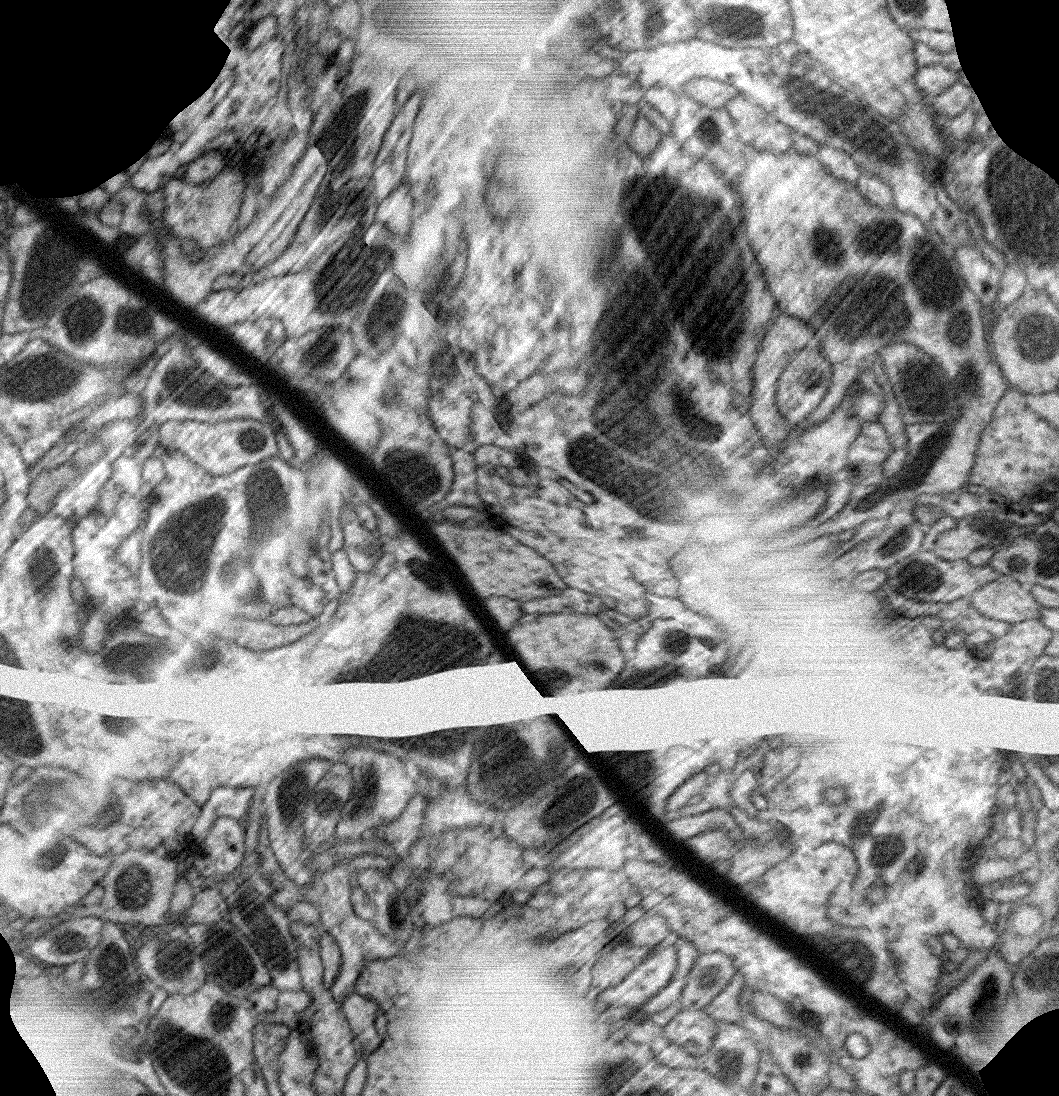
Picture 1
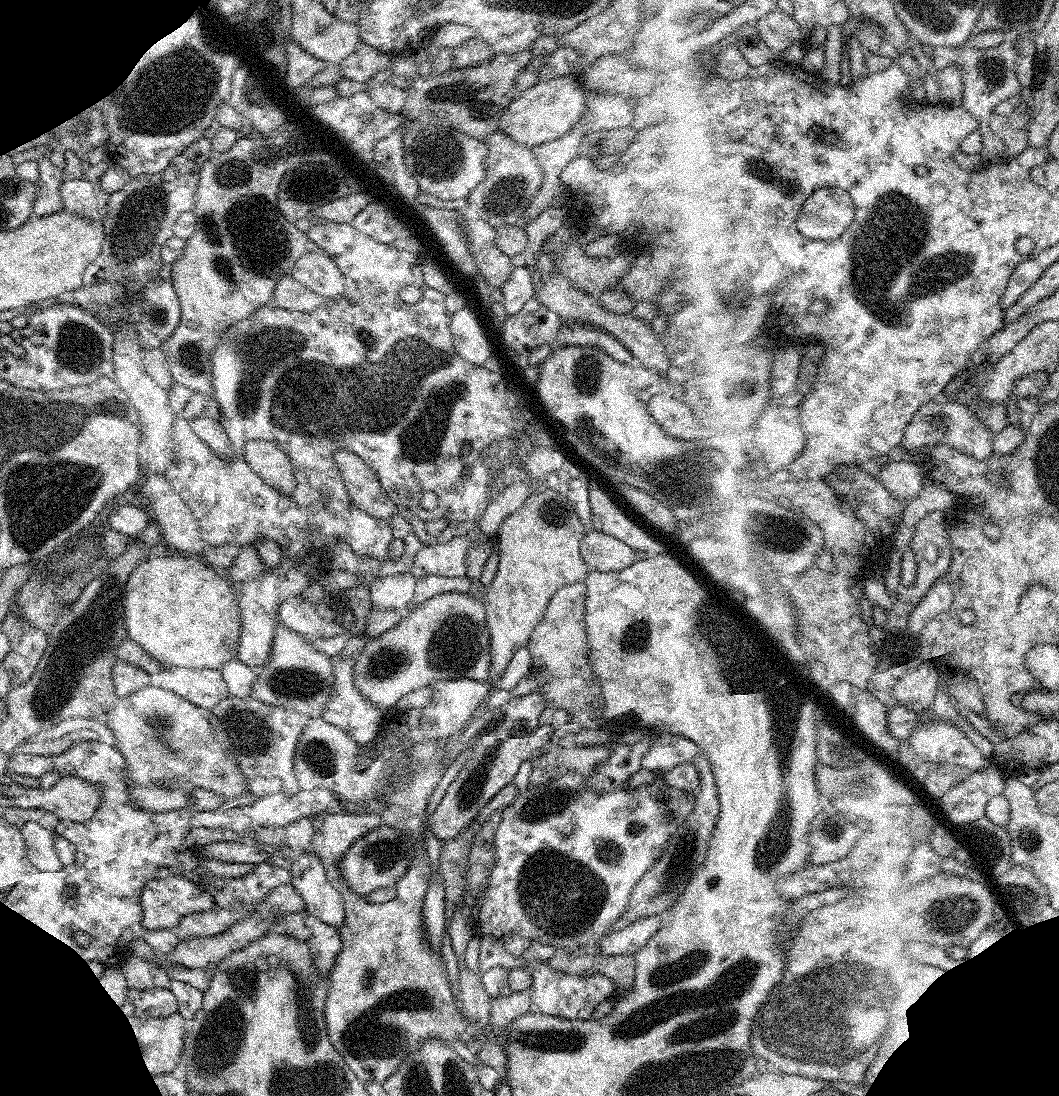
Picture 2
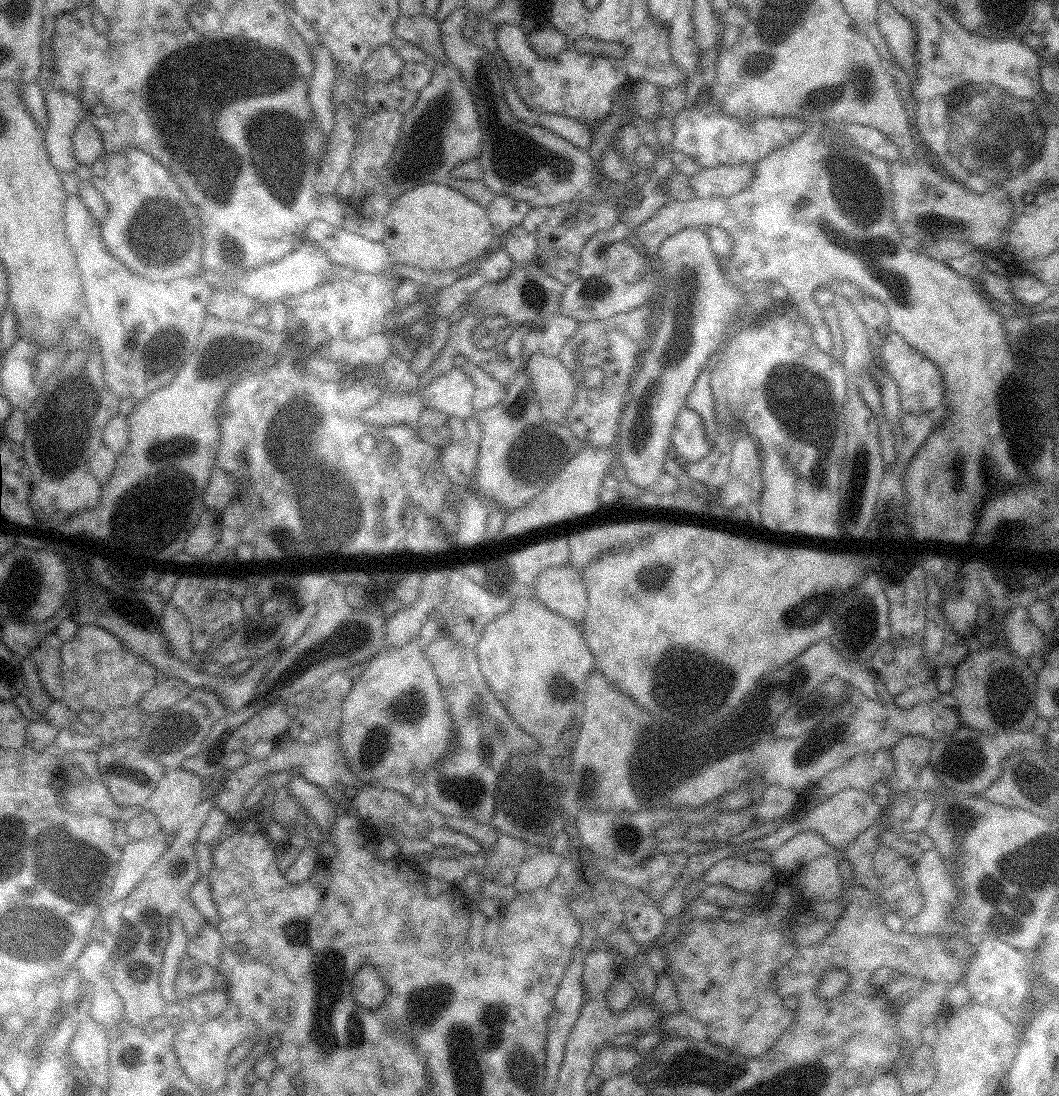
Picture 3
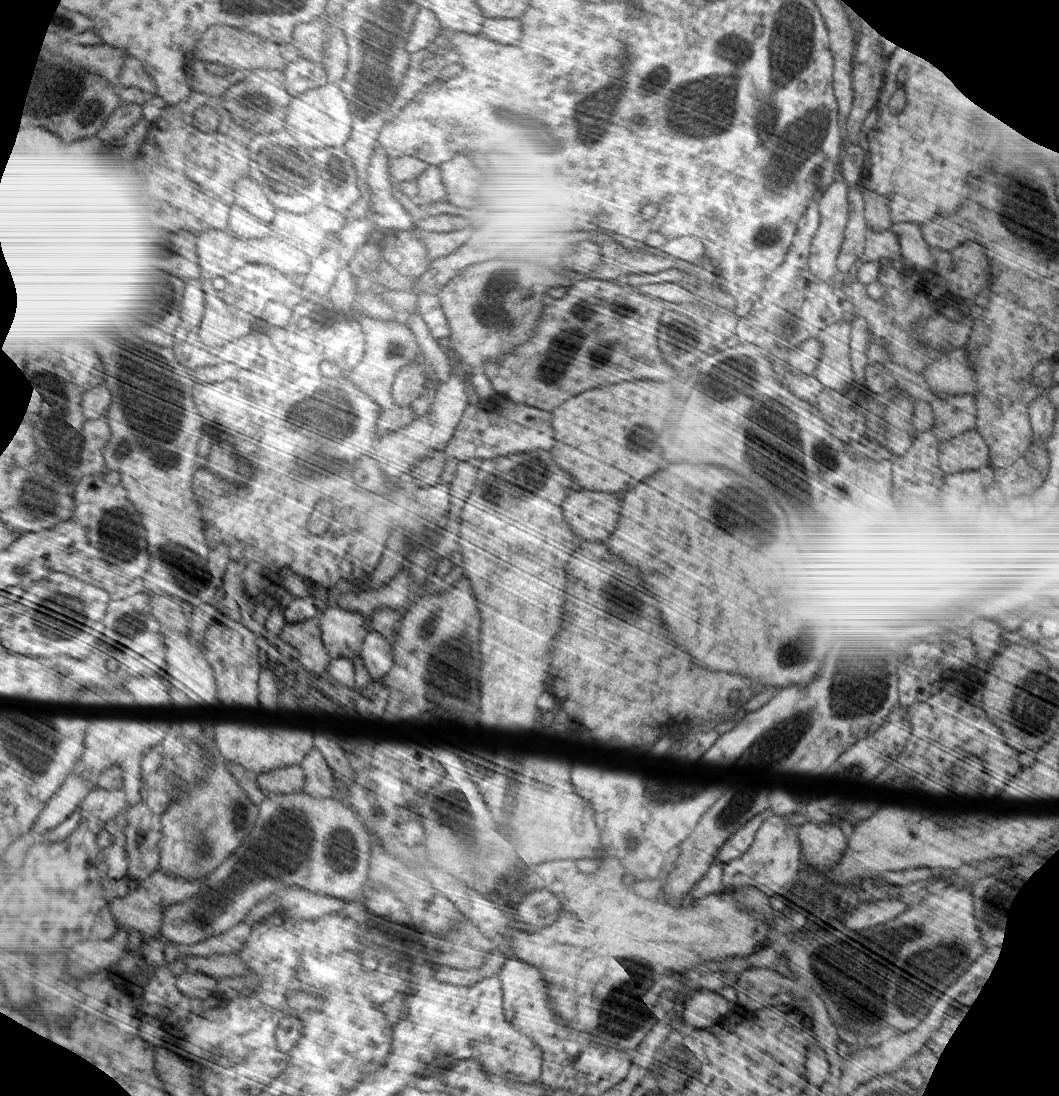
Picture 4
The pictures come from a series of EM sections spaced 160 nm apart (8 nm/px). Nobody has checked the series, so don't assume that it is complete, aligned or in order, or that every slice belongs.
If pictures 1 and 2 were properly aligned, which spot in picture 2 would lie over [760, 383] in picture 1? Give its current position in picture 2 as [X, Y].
[320, 306]

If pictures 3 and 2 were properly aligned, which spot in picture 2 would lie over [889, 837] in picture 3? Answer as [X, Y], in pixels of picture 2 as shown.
[997, 759]

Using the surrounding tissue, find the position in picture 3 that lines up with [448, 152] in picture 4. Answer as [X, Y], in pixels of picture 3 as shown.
[251, 857]

